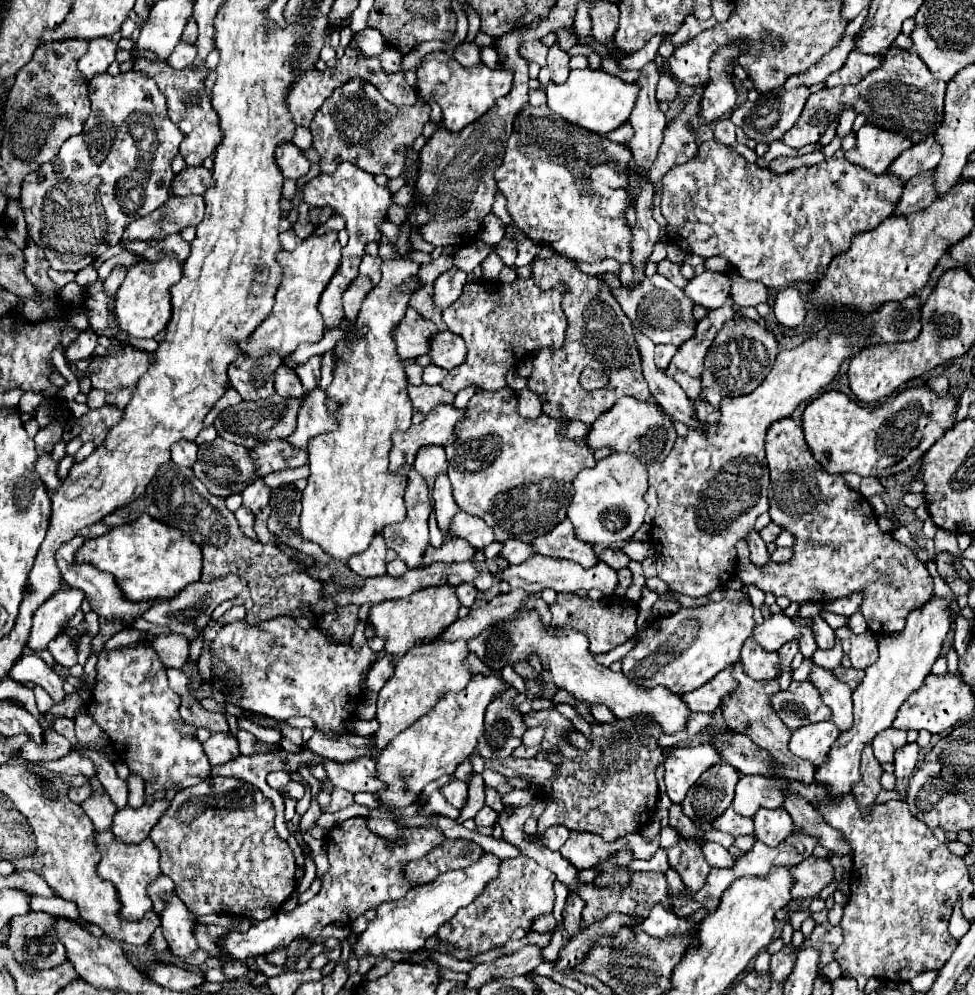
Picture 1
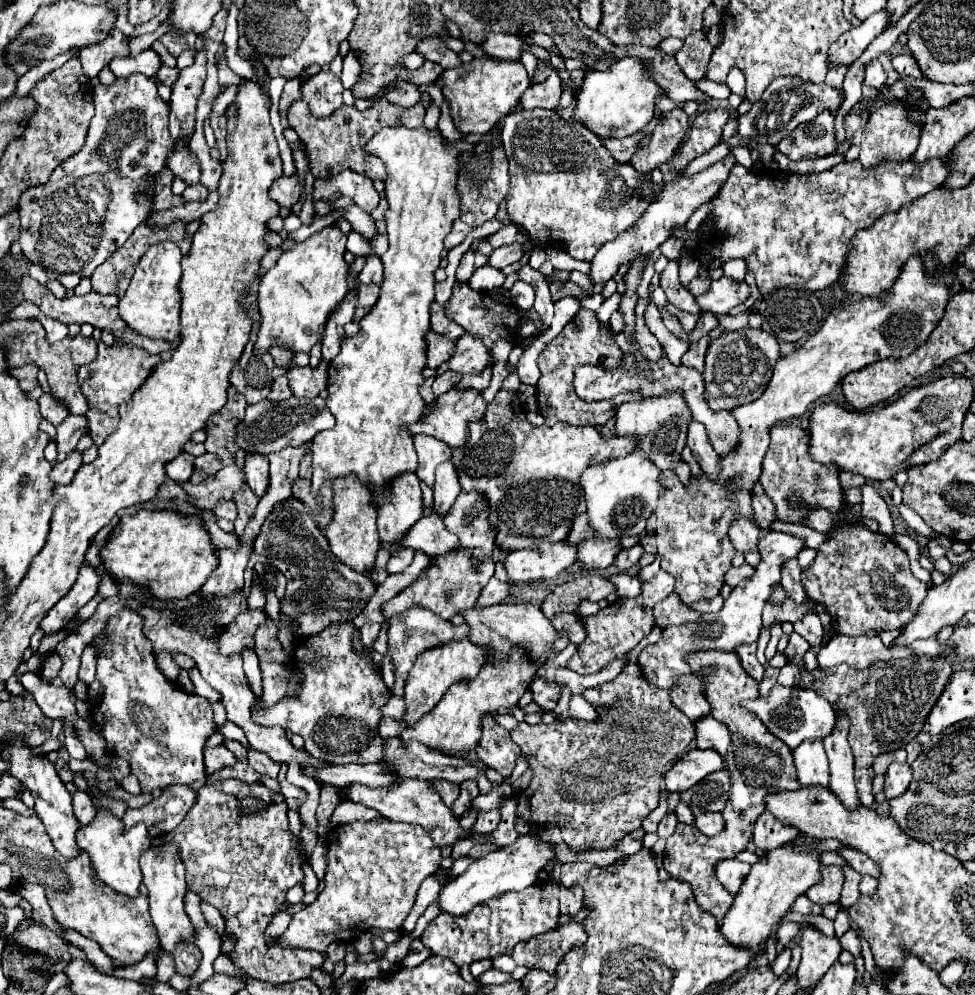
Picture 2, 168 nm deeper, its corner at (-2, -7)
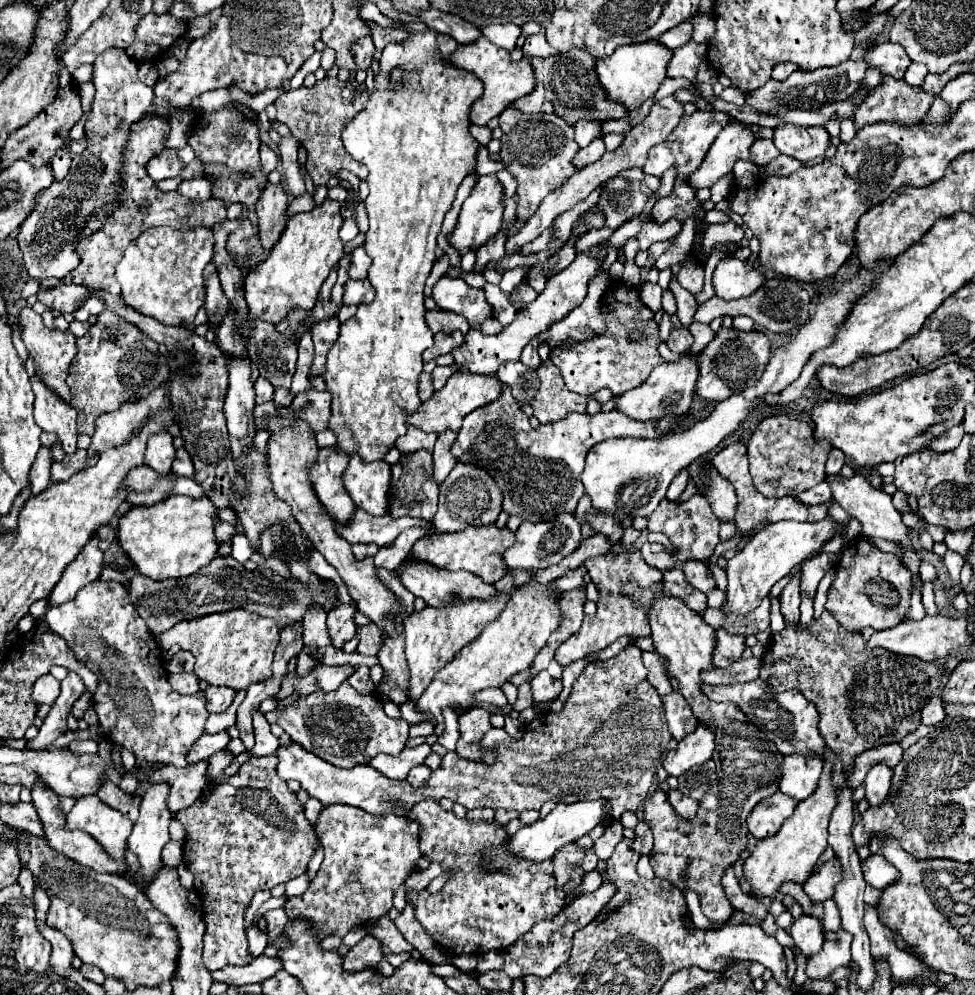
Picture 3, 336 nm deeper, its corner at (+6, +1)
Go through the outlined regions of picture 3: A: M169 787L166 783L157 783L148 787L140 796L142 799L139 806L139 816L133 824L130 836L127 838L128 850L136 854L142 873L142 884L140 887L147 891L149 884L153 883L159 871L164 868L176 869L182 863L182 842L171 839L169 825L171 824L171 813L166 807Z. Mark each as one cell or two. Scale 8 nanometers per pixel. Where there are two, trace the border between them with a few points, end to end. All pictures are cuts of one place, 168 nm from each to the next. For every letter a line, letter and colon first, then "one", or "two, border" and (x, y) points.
A: two, border (171, 839), (161, 851), (162, 863), (165, 866)

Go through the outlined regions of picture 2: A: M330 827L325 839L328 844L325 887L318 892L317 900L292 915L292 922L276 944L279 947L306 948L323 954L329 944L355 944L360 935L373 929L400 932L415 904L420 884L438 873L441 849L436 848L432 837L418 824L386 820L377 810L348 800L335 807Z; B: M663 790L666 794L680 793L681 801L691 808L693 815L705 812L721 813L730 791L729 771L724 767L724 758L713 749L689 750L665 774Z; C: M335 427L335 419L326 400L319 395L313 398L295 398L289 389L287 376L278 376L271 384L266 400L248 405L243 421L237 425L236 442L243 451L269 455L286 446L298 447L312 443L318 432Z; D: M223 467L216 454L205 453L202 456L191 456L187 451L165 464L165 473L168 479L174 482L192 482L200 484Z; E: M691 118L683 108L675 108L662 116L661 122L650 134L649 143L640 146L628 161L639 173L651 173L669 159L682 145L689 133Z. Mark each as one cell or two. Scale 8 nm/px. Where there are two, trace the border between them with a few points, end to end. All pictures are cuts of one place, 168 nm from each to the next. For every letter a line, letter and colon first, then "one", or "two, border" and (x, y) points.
A: two, border (379, 818), (366, 821), (347, 821), (334, 825), (331, 828)
B: two, border (723, 767), (708, 773), (687, 790), (680, 793)
C: two, border (291, 394), (281, 401), (267, 399)
D: two, border (195, 457), (192, 461), (193, 468), (188, 481)
E: one

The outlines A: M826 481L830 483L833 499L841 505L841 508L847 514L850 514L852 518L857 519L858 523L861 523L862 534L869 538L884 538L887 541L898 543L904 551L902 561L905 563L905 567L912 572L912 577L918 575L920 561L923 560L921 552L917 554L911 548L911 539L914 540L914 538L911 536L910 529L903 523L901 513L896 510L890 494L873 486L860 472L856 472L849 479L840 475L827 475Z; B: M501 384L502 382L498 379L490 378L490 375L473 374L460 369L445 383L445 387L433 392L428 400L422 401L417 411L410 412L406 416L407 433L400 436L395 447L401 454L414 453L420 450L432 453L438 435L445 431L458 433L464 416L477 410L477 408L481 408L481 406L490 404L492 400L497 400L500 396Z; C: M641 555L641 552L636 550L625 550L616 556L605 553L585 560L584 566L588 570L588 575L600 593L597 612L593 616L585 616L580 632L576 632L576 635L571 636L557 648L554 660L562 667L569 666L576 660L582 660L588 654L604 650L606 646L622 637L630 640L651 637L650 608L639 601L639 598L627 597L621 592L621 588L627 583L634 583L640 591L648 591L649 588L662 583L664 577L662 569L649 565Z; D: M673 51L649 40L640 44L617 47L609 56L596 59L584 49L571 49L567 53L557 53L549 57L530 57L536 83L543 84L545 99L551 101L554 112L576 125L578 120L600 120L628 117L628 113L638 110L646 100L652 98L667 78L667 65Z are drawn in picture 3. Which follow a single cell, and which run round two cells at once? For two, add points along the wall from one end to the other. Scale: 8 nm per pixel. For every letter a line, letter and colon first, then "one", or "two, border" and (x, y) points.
A: one
B: two, border (408, 425), (419, 427), (428, 432), (434, 432), (437, 435)
C: one
D: two, border (596, 59), (593, 70), (605, 97), (618, 103), (627, 113)

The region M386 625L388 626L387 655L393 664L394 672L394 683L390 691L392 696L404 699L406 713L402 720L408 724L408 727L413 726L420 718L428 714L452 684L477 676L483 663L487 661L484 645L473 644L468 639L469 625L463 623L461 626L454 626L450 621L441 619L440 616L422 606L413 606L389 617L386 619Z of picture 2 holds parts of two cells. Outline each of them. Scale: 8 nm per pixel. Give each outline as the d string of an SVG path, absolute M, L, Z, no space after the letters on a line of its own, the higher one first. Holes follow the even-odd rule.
M413 606L404 612L389 617L386 619L386 625L388 626L387 655L393 664L394 672L394 683L390 691L392 696L402 698L404 697L404 688L409 671L415 665L418 653L440 644L446 644L455 638L468 637L470 632L469 625L466 623L461 624L461 626L454 626L450 621L441 619L440 616L422 606Z
M468 637L455 638L446 644L440 644L418 653L404 688L403 699L406 705L406 713L402 720L408 724L408 727L413 726L439 703L439 700L443 698L452 684L477 676L485 661L487 659L484 645L473 644Z

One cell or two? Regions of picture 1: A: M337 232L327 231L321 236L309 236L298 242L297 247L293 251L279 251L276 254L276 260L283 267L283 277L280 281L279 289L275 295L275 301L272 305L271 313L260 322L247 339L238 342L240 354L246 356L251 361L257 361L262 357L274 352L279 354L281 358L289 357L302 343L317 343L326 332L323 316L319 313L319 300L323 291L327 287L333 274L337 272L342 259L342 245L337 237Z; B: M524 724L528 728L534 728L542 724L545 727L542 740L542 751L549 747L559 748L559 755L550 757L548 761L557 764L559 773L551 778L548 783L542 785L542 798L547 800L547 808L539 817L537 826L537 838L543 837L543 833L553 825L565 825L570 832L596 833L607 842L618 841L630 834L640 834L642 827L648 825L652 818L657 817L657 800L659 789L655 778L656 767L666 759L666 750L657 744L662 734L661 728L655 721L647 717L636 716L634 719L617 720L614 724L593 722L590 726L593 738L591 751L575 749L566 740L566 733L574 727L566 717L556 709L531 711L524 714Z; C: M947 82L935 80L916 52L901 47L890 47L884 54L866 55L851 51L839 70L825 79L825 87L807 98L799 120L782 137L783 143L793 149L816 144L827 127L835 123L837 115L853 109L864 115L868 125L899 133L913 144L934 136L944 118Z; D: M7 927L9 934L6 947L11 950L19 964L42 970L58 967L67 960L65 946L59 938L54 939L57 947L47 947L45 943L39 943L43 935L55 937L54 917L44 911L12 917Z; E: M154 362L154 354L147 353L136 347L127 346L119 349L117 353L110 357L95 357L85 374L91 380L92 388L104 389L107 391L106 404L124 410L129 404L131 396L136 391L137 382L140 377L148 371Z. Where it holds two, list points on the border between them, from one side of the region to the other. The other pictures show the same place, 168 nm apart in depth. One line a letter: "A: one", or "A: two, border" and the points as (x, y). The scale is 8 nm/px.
A: one
B: one
C: two, border (882, 54), (878, 66), (856, 82), (825, 87)
D: one
E: one

